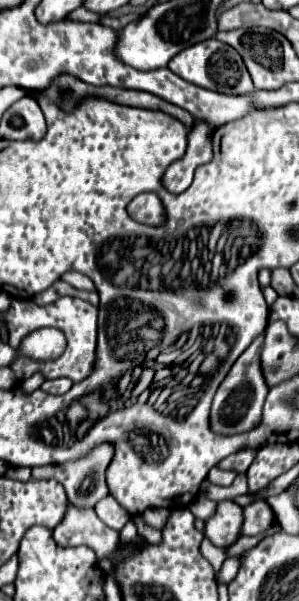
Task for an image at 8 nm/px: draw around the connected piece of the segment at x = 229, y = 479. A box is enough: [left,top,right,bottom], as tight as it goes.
[208,466,238,486]

